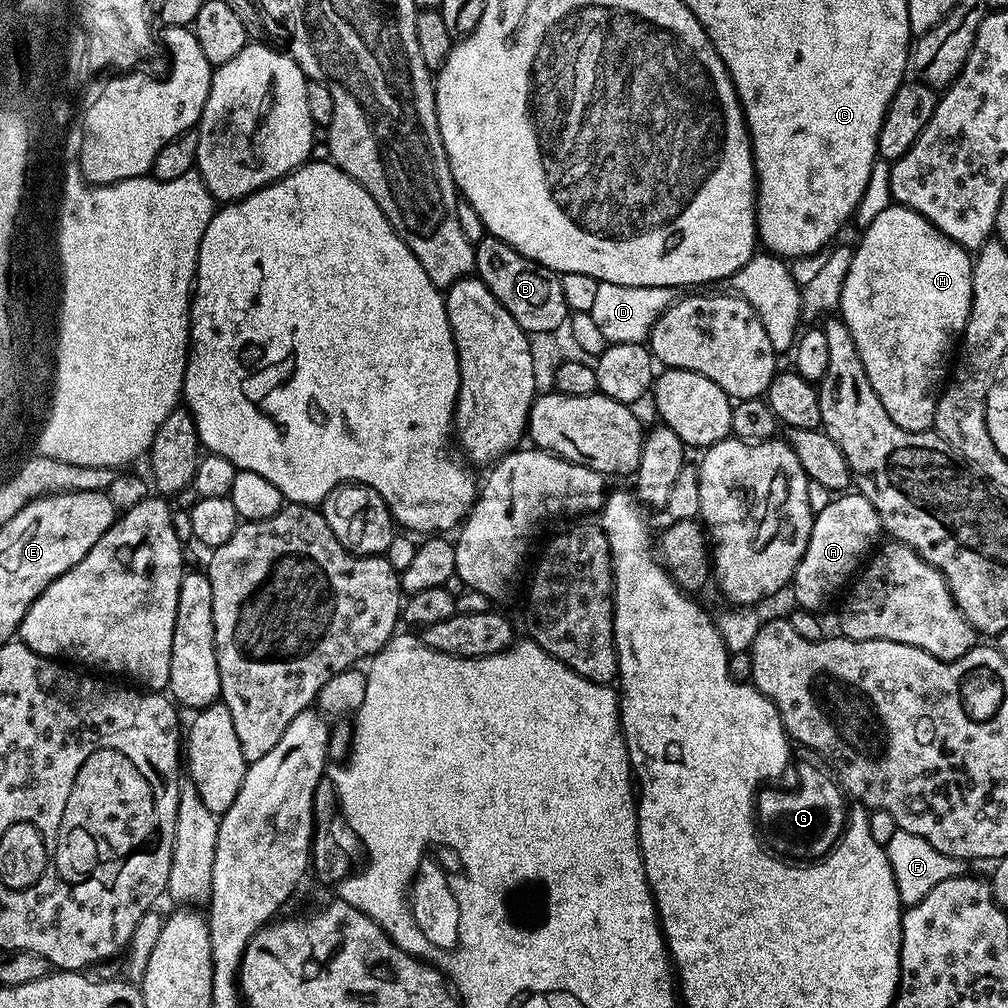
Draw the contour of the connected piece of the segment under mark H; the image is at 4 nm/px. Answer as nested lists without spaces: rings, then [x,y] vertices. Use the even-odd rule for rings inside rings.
[[[891,203],[878,218],[875,218],[871,224],[863,229],[862,234],[864,234],[864,237],[861,238],[860,245],[855,245],[854,248],[853,262],[851,262],[849,268],[851,275],[848,277],[847,283],[842,286],[842,303],[838,308],[838,316],[849,328],[850,334],[854,338],[854,346],[858,346],[858,354],[862,358],[866,378],[870,378],[870,386],[874,390],[874,394],[878,394],[878,402],[882,402],[882,406],[886,406],[886,414],[890,414],[890,418],[894,418],[894,422],[898,426],[902,426],[902,430],[927,432],[936,423],[936,403],[940,401],[940,393],[949,379],[950,361],[953,359],[954,349],[963,337],[965,326],[968,325],[968,315],[972,309],[973,257],[958,242],[946,238],[946,234],[939,232],[925,216],[910,210],[905,204]],[[911,372],[912,392],[886,392],[883,386],[880,385],[879,376],[888,380],[891,376],[908,376]]]

